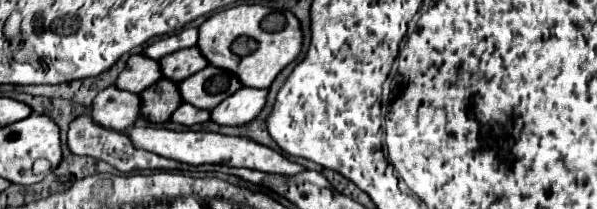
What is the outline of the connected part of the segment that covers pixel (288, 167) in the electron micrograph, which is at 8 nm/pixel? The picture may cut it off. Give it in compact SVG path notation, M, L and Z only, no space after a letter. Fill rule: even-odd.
M132 127L128 131L134 147L152 151L156 155L176 159L188 165L202 165L202 163L222 163L230 167L246 167L246 169L258 169L264 173L280 173L280 175L296 175L304 171L300 163L290 161L282 153L256 143L254 139L248 137L234 137L234 135L222 135L222 133L212 133L212 131L170 131L164 127L144 127L136 129Z

